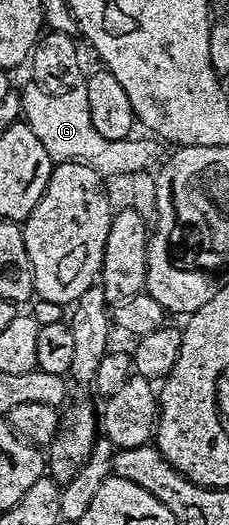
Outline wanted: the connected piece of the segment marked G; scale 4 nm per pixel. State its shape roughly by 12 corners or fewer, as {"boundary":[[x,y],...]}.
{"boundary":[[84,84],[19,93],[22,116],[53,162],[102,177],[156,170],[170,148],[95,130]]}

